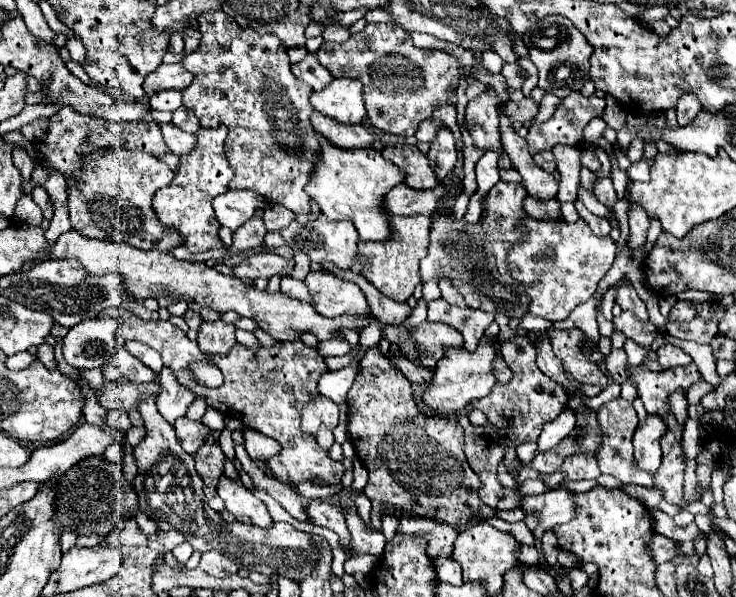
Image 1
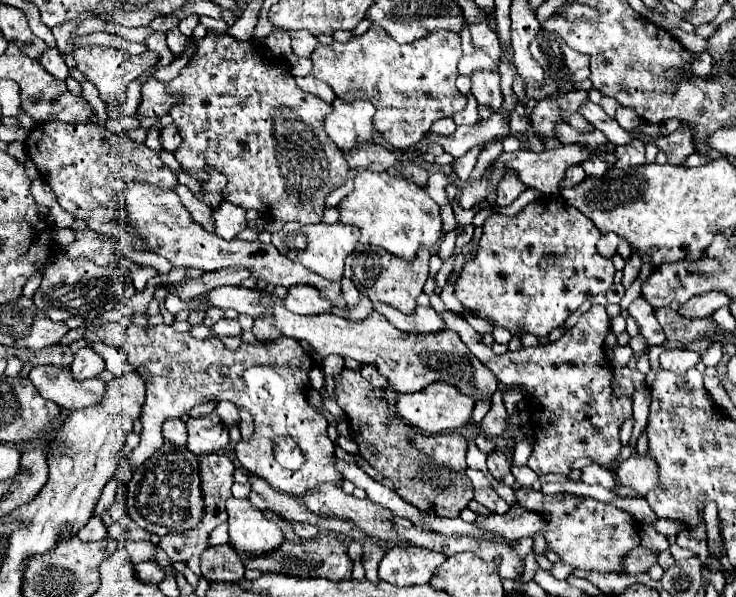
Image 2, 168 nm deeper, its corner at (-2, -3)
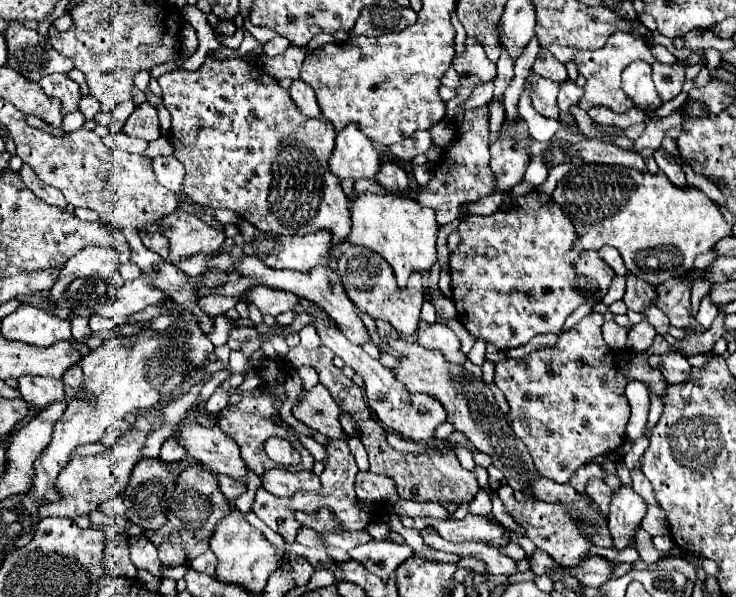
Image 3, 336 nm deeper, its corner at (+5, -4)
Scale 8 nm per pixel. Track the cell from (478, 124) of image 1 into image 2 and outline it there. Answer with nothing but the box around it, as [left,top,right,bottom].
[470,70,502,112]

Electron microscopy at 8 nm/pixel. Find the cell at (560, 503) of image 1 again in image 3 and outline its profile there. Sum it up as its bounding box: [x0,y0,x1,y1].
[423,515,509,547]

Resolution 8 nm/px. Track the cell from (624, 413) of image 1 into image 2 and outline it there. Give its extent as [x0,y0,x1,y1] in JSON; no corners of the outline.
[442,308,632,474]

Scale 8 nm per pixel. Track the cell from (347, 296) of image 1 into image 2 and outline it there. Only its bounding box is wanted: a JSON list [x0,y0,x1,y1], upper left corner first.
[284,286,332,314]

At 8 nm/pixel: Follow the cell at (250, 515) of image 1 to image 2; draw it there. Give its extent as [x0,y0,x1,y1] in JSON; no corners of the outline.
[228,498,284,558]

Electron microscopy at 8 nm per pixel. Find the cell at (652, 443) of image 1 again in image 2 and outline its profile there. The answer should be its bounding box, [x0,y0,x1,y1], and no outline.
[616,454,658,498]

